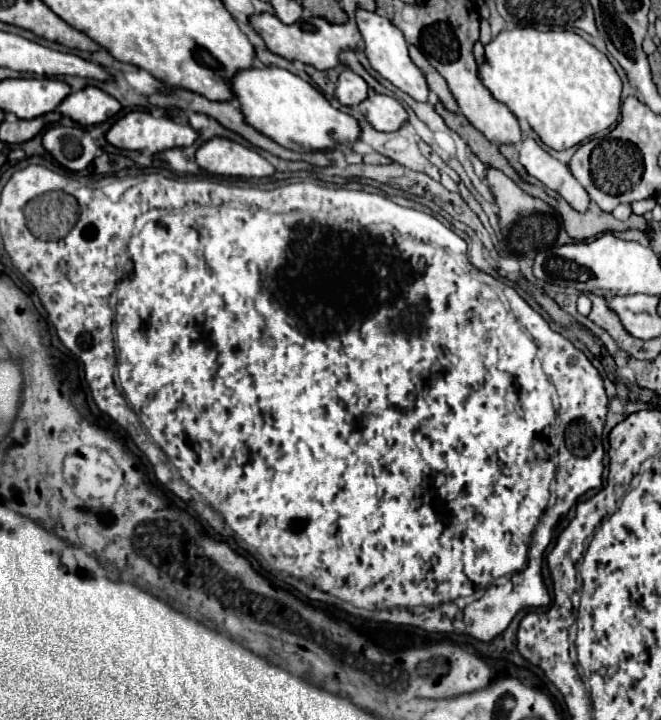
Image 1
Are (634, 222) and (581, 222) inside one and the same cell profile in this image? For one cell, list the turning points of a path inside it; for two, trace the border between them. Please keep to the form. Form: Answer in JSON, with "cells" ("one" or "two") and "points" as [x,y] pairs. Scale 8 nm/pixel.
{"cells":"one","points":[[612,224]]}

